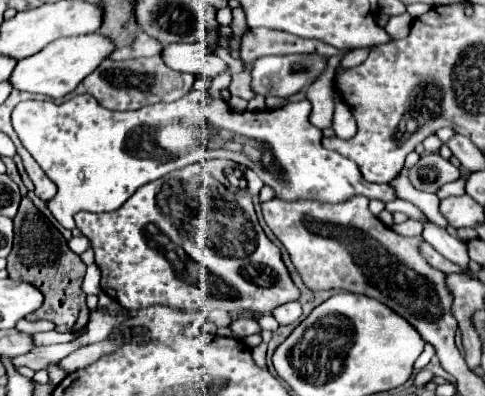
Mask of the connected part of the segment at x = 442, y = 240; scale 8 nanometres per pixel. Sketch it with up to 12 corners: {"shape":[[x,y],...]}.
{"shape":[[424,222],[424,240],[468,268],[468,248],[448,230]]}

